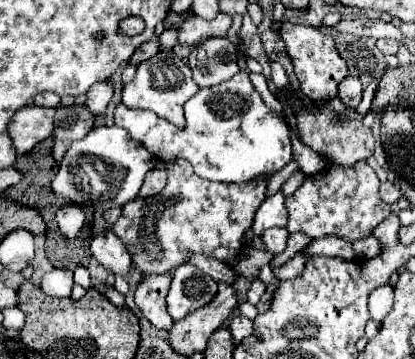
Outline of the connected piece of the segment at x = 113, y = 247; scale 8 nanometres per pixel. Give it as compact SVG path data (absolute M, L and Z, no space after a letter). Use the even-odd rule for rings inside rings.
M106 230L98 236L94 236L90 250L92 250L92 256L104 268L108 268L112 274L122 274L122 276L128 274L128 270L132 266L130 254L128 254L126 246L122 244L122 240L112 230Z

